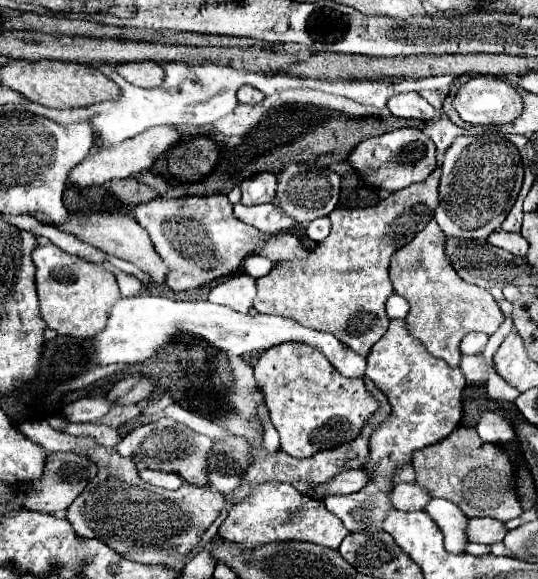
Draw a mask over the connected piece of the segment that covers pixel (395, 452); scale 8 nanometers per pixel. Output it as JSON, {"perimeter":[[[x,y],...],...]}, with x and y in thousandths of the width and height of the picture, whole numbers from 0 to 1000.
{"perimeter":[[[727,553],[723,570],[693,594],[680,623],[678,649],[719,684],[727,715],[690,746],[686,788],[675,805],[686,822],[682,836],[667,850],[604,860],[608,881],[619,884],[649,919],[712,915],[712,895],[723,881],[734,881],[723,860],[734,815],[764,801],[771,777],[801,770],[838,750],[857,725],[857,677],[864,670],[857,639],[835,636],[823,622],[801,615],[786,591],[764,580],[753,553]]]}

